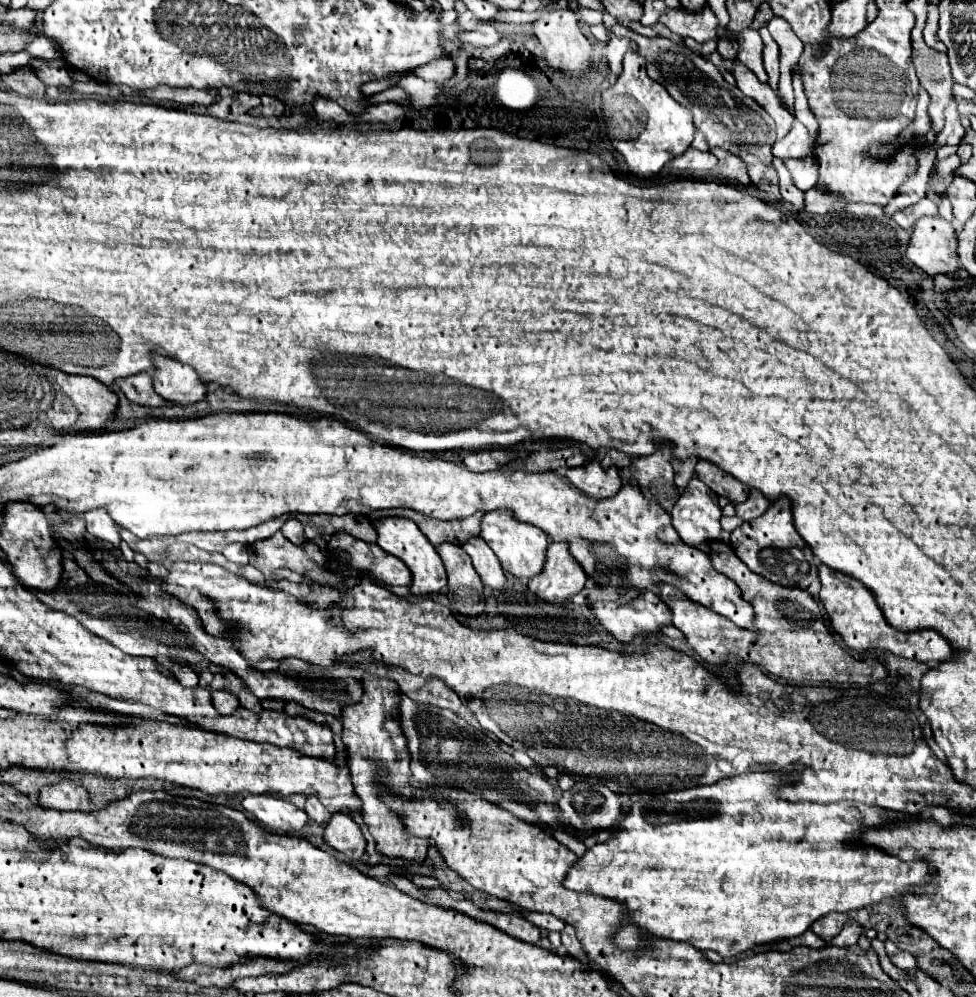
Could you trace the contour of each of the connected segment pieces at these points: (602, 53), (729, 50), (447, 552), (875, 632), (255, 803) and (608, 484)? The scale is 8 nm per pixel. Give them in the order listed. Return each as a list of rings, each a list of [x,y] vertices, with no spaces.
[[[609,31],[609,42],[604,47],[593,47],[591,57],[606,57],[609,70],[613,76],[619,76],[623,70],[622,60],[623,56],[628,51],[636,51],[637,45],[628,38],[616,38],[616,36]]]
[[[721,38],[719,40],[719,46],[717,46],[717,52],[723,56],[723,58],[729,58],[733,60],[737,56],[737,48],[739,44],[735,40],[727,40],[727,38]]]
[[[439,544],[437,554],[441,556],[441,560],[445,564],[451,590],[457,588],[457,580],[477,578],[477,572],[475,572],[469,556],[465,554],[465,550],[459,544]]]
[[[871,594],[871,600],[849,600],[851,606],[843,606],[841,608],[837,606],[835,610],[827,610],[829,614],[829,620],[831,620],[831,626],[833,630],[843,638],[843,642],[853,648],[853,650],[869,650],[869,648],[883,648],[883,650],[889,650],[893,652],[895,656],[901,656],[901,658],[909,658],[909,660],[917,660],[917,662],[943,662],[943,660],[949,660],[953,656],[953,648],[947,640],[943,640],[941,634],[933,632],[933,630],[921,630],[921,632],[899,632],[895,628],[891,628],[885,618],[883,618],[883,612],[879,610],[873,594]]]
[[[269,794],[245,796],[241,800],[241,806],[271,832],[285,834],[285,832],[301,830],[309,820],[309,816],[303,810],[295,808],[291,802]]]
[[[589,460],[579,468],[567,470],[565,476],[575,488],[593,498],[611,498],[621,490],[619,470],[615,466],[603,470],[597,460]]]

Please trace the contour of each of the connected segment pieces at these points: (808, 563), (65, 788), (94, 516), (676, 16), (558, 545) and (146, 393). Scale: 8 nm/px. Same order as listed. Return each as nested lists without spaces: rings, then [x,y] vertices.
[[[787,496],[777,498],[769,510],[749,522],[743,522],[737,530],[731,532],[731,546],[735,554],[747,564],[749,570],[761,574],[763,578],[787,586],[787,588],[809,588],[817,580],[817,560],[807,542],[797,534],[791,516],[791,502]]]
[[[61,780],[41,788],[39,804],[57,810],[89,810],[89,794],[83,786],[71,780]]]
[[[97,508],[93,512],[85,512],[85,522],[87,522],[87,530],[97,536],[103,538],[107,542],[119,542],[119,528],[117,524],[113,524],[111,516],[105,512],[105,508]]]
[[[705,6],[701,12],[685,12],[685,8],[667,10],[661,14],[659,22],[679,36],[691,36],[697,42],[707,42],[717,36],[717,18],[709,6]]]
[[[551,542],[545,550],[545,568],[529,580],[529,590],[547,602],[565,602],[585,588],[587,574],[571,556],[567,542]]]
[[[139,372],[127,378],[117,378],[117,386],[123,390],[123,394],[141,406],[163,406],[167,404],[165,400],[161,400],[161,396],[157,396],[157,392],[153,390],[151,382],[147,382],[147,376],[151,376],[149,372]]]

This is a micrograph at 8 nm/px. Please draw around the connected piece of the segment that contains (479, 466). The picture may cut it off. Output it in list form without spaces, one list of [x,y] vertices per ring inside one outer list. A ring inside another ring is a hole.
[[[485,450],[467,454],[463,462],[473,472],[489,472],[489,470],[499,470],[501,468],[501,464],[497,464],[493,458],[489,458],[489,454]]]

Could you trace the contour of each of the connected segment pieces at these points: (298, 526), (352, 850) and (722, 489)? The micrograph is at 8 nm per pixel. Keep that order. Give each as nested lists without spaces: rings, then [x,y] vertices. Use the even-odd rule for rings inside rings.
[[[289,518],[289,520],[283,524],[281,532],[283,532],[285,538],[291,540],[293,544],[303,544],[303,542],[305,542],[305,536],[303,536],[303,524],[301,524],[297,518]]]
[[[341,812],[333,814],[331,820],[327,822],[325,842],[331,848],[343,852],[351,860],[361,860],[365,854],[365,846],[367,846],[357,822],[351,816],[341,814]]]
[[[699,460],[695,466],[697,478],[701,478],[717,496],[731,498],[733,504],[745,502],[749,496],[749,488],[745,484],[739,484],[739,480],[733,480],[727,472],[721,472],[721,468],[709,464],[707,460]]]

